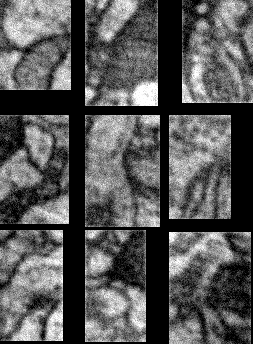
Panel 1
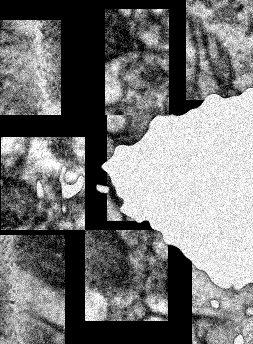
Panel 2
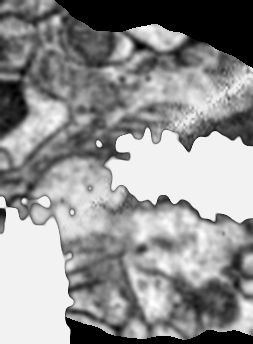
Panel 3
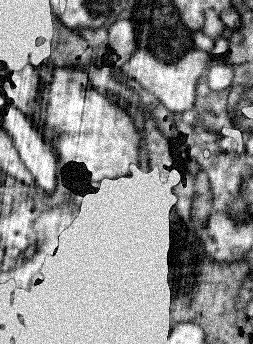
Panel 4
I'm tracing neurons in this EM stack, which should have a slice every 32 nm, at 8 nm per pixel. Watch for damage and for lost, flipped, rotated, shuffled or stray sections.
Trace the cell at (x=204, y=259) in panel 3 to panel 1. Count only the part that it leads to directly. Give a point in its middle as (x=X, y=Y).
(x=191, y=258)

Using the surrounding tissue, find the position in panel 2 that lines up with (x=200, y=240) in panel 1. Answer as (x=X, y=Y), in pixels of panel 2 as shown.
(x=51, y=156)

